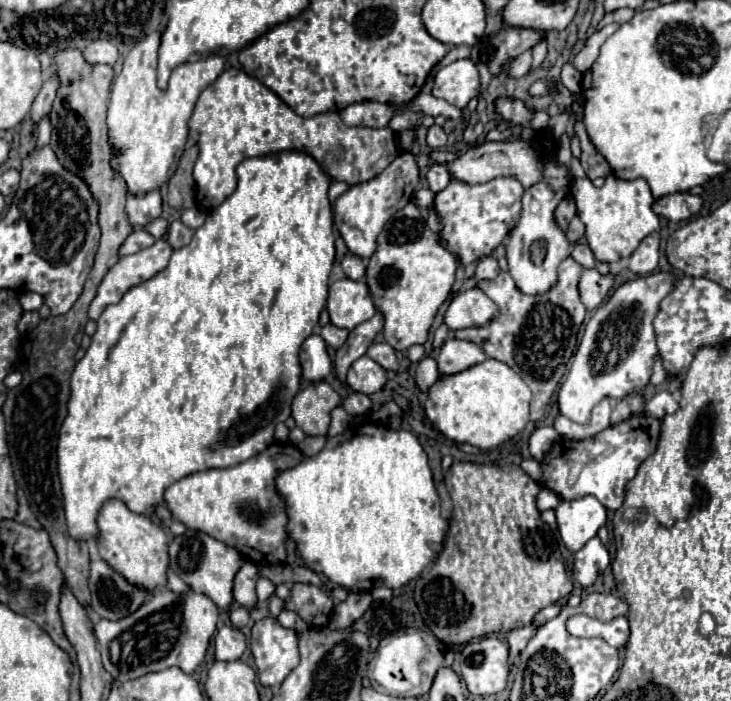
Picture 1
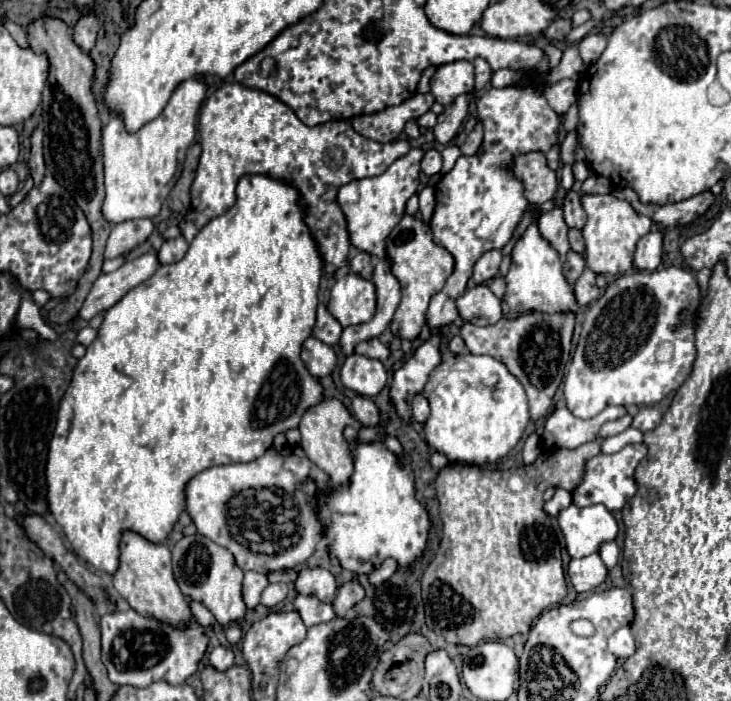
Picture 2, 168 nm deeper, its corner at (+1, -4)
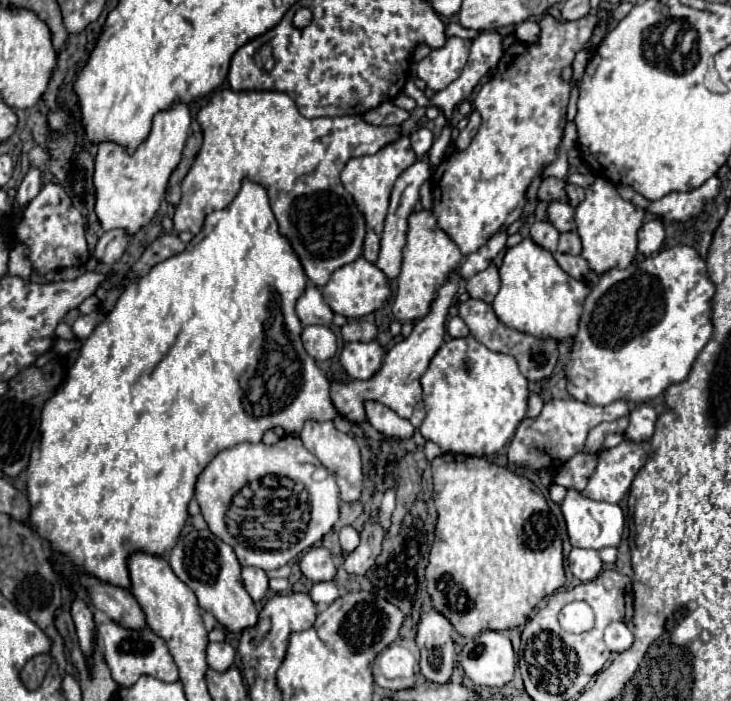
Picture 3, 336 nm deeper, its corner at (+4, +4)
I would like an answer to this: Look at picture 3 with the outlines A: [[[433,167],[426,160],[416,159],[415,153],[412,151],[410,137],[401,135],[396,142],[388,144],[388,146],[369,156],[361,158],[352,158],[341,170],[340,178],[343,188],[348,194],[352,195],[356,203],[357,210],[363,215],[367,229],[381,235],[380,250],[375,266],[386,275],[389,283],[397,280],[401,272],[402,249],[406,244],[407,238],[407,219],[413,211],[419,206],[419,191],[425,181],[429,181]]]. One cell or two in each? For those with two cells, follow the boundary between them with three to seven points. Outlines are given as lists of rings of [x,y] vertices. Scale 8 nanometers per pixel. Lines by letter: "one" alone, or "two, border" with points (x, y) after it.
A: two, border (416, 160), (395, 180), (392, 186), (381, 235)

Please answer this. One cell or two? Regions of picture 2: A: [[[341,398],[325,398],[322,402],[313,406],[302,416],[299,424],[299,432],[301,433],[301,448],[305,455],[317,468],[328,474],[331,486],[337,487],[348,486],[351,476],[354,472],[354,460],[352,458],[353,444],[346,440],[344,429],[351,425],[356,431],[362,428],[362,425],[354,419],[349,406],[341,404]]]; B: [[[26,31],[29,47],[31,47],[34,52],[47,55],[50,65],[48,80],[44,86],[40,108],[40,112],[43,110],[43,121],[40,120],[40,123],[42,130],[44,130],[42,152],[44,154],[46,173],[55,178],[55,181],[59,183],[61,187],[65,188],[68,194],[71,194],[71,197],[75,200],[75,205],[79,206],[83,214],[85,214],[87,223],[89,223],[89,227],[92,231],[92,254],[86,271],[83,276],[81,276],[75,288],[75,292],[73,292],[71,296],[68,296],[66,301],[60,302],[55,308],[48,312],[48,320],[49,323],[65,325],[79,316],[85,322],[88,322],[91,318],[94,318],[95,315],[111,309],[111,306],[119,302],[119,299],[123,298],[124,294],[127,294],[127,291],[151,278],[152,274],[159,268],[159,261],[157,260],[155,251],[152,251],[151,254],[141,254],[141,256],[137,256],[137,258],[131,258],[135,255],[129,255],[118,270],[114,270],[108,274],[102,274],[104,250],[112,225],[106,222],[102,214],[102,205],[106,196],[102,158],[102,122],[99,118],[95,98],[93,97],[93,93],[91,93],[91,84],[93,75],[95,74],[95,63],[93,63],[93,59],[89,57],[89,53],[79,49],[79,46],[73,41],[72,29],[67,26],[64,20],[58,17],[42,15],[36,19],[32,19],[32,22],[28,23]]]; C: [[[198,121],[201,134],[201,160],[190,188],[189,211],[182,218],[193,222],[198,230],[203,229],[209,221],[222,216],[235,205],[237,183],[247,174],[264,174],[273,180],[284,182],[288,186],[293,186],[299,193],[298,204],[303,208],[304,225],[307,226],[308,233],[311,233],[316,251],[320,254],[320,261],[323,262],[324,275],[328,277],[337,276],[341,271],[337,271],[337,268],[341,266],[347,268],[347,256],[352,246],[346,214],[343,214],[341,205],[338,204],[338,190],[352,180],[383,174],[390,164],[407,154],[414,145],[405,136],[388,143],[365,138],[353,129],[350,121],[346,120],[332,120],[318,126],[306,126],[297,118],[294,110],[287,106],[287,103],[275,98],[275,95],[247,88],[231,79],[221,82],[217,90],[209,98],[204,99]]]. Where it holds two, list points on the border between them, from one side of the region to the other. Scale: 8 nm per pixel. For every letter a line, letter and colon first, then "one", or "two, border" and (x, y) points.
A: one
B: two, border (101, 272), (92, 282), (78, 309), (78, 315)
C: one

